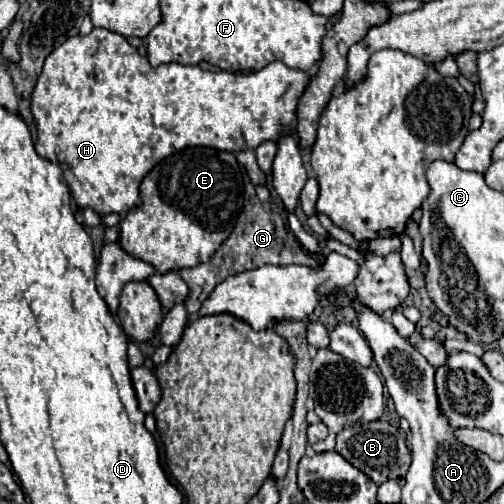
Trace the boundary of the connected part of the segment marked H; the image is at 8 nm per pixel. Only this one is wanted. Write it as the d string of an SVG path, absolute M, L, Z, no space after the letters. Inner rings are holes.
M93 28L91 34L87 36L73 36L69 40L65 40L59 48L55 48L55 52L51 52L51 56L47 56L43 72L37 80L37 86L33 90L33 116L35 116L35 124L37 124L37 154L53 164L57 164L59 168L63 168L65 180L73 200L77 202L79 208L93 208L99 216L107 216L111 212L117 214L125 214L131 208L141 204L139 198L139 184L141 180L147 176L147 172L161 162L163 158L167 158L173 152L179 152L183 148L189 146L207 146L207 148L215 148L215 150L225 150L225 152L239 152L239 150L255 150L261 142L265 140L275 140L275 136L279 136L279 128L291 128L291 132L295 130L295 106L297 100L301 96L301 92L305 90L309 82L309 76L301 70L291 70L287 68L283 62L271 62L269 66L265 66L259 72L251 72L251 74L231 74L231 72L213 72L213 70L203 70L199 66L183 66L177 62L171 64L161 64L159 68L153 68L147 60L147 56L139 56L139 52L127 44L127 40L123 40L121 34L115 34L111 30L103 30L103 28Z

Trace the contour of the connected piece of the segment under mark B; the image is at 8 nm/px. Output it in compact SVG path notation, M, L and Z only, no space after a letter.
M365 422L365 424L353 424L345 428L337 436L335 452L339 452L347 462L351 462L357 470L367 474L375 484L383 484L387 480L403 482L411 464L411 452L407 448L405 432L391 426L389 422Z

